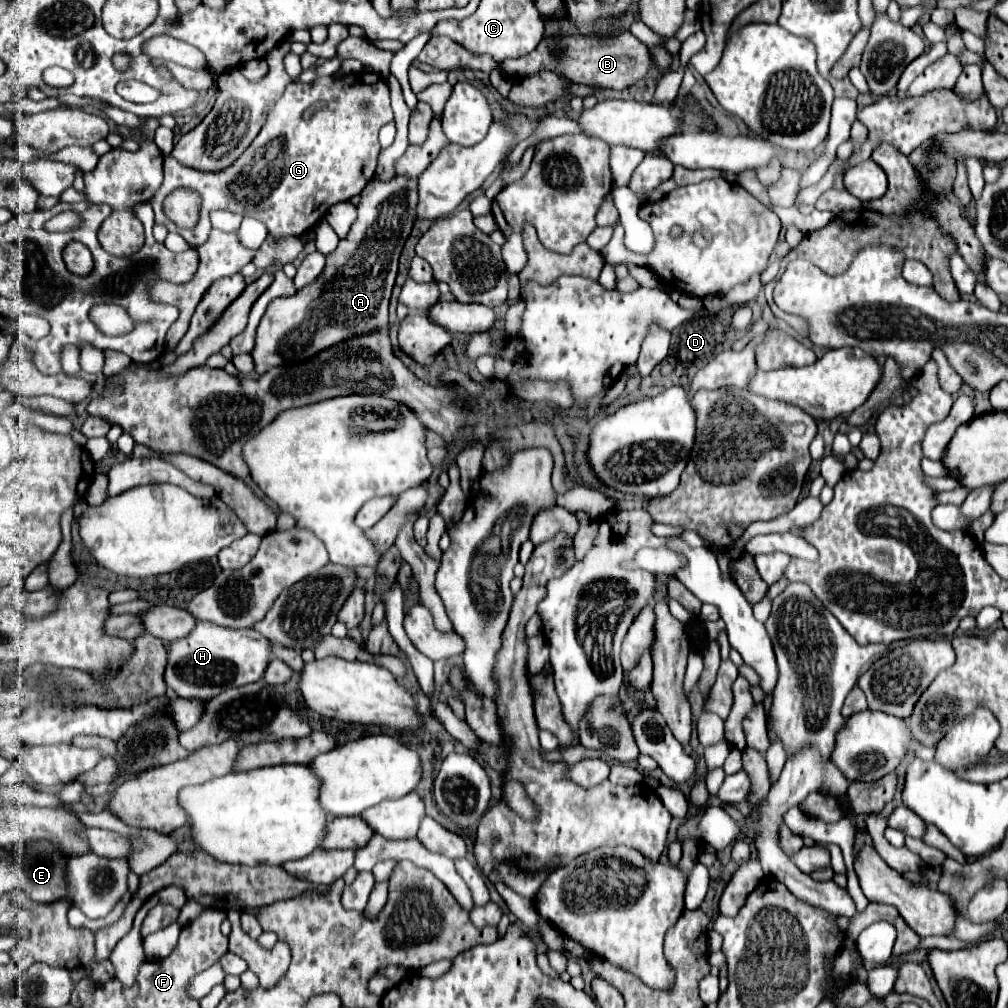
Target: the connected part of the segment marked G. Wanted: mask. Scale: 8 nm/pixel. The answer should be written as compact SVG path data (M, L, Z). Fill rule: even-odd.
M374 72L344 74L344 78L324 76L312 84L290 82L256 140L224 172L200 172L180 164L172 156L164 156L164 182L150 202L156 222L164 224L170 232L178 232L190 246L200 246L210 234L208 214L228 208L258 218L266 224L268 234L278 240L284 236L302 236L324 218L328 206L360 194L368 180L374 178L380 154L378 132L392 120L388 84ZM320 100L326 102L326 108L304 120L304 110ZM180 186L192 188L202 196L200 222L192 230L174 226L162 212L164 198Z

